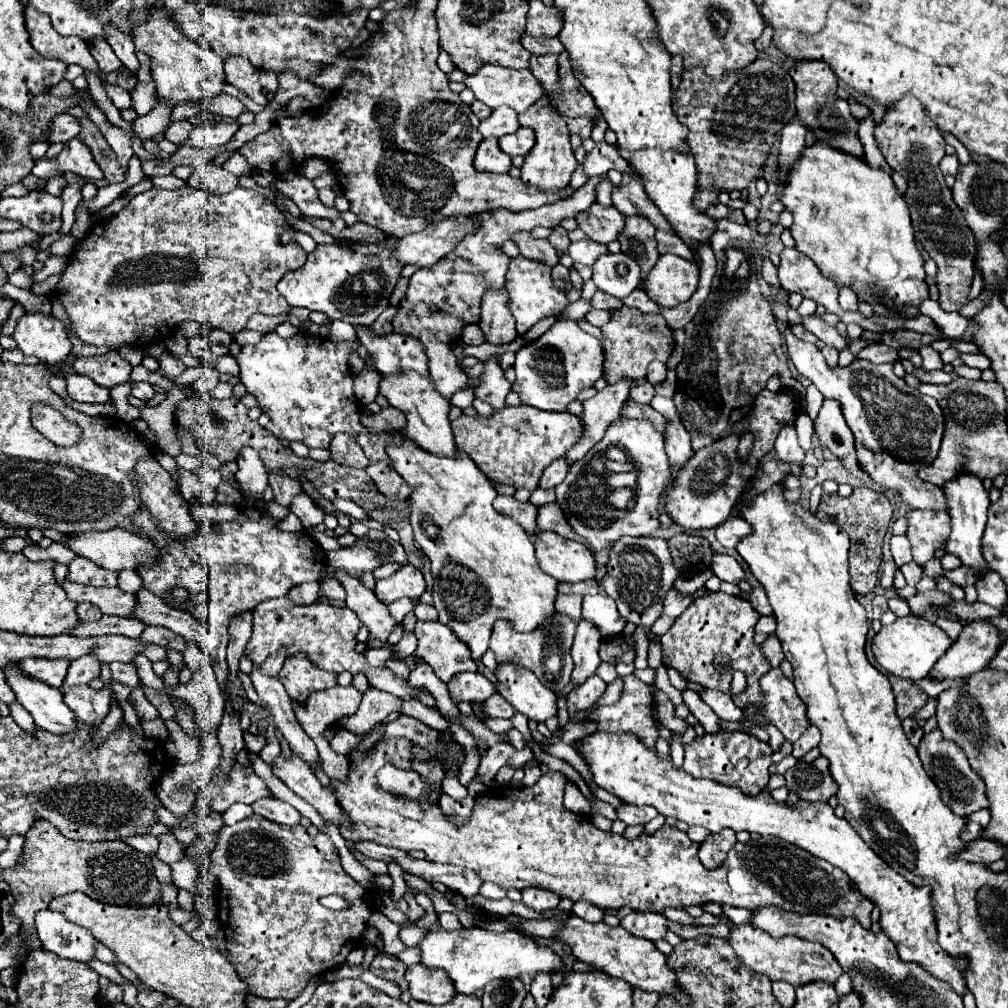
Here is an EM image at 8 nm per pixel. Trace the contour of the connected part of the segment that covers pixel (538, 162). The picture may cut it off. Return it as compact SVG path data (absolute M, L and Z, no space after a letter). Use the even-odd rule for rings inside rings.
M544 94L544 98L540 98L524 114L520 114L518 122L524 128L532 128L536 134L536 144L524 156L524 164L520 168L524 184L536 186L540 190L562 190L562 188L566 188L570 184L570 176L572 176L578 162L572 154L568 128L564 126L564 120L560 118L560 114L556 114L556 110L552 110L552 102L548 102L548 96Z

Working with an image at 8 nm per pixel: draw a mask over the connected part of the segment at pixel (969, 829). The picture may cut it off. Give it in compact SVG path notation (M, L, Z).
M968 822L964 832L962 832L962 840L968 844L968 842L974 842L978 838L982 838L982 826L976 822Z

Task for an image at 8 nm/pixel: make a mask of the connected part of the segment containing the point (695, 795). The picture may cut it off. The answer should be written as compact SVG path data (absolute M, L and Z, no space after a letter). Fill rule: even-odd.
M598 730L580 740L578 754L588 764L594 784L608 790L624 804L654 806L662 816L672 816L686 824L698 824L710 832L732 828L734 832L746 830L750 834L756 832L760 836L776 836L840 868L858 884L858 890L866 898L880 906L880 926L896 942L900 958L904 962L920 964L932 976L950 984L956 994L964 996L966 980L962 970L966 962L964 958L950 956L938 944L930 886L914 886L904 876L894 872L876 856L876 852L872 852L872 848L852 826L848 826L844 818L834 816L830 804L798 800L794 806L788 806L786 802L776 802L770 792L764 790L756 796L748 796L734 786L724 786L712 780L696 780L682 768L676 768L670 758L662 760L656 748L646 746L640 738L634 738L634 734L612 734Z

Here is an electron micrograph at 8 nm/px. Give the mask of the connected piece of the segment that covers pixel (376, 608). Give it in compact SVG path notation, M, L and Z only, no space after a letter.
M340 570L336 572L336 578L342 582L342 586L346 590L346 606L352 612L356 612L362 626L368 628L366 644L370 644L372 640L384 642L396 626L396 622L388 614L388 608L360 580L356 580L356 578L340 572Z

